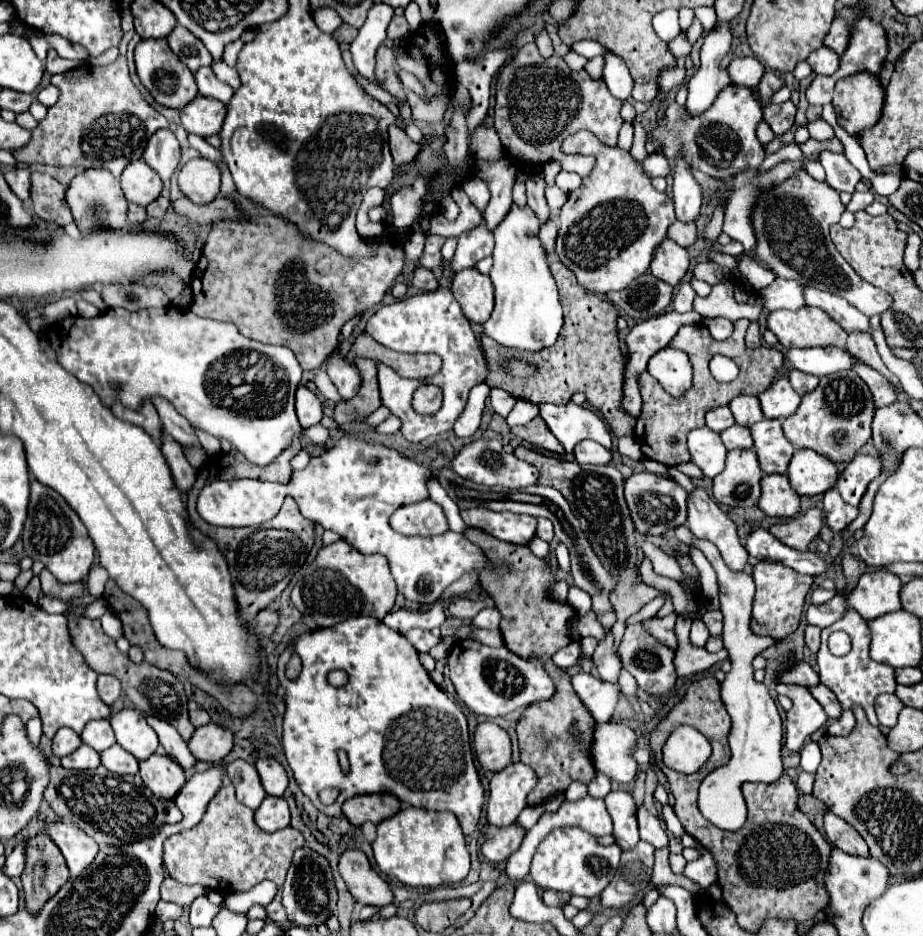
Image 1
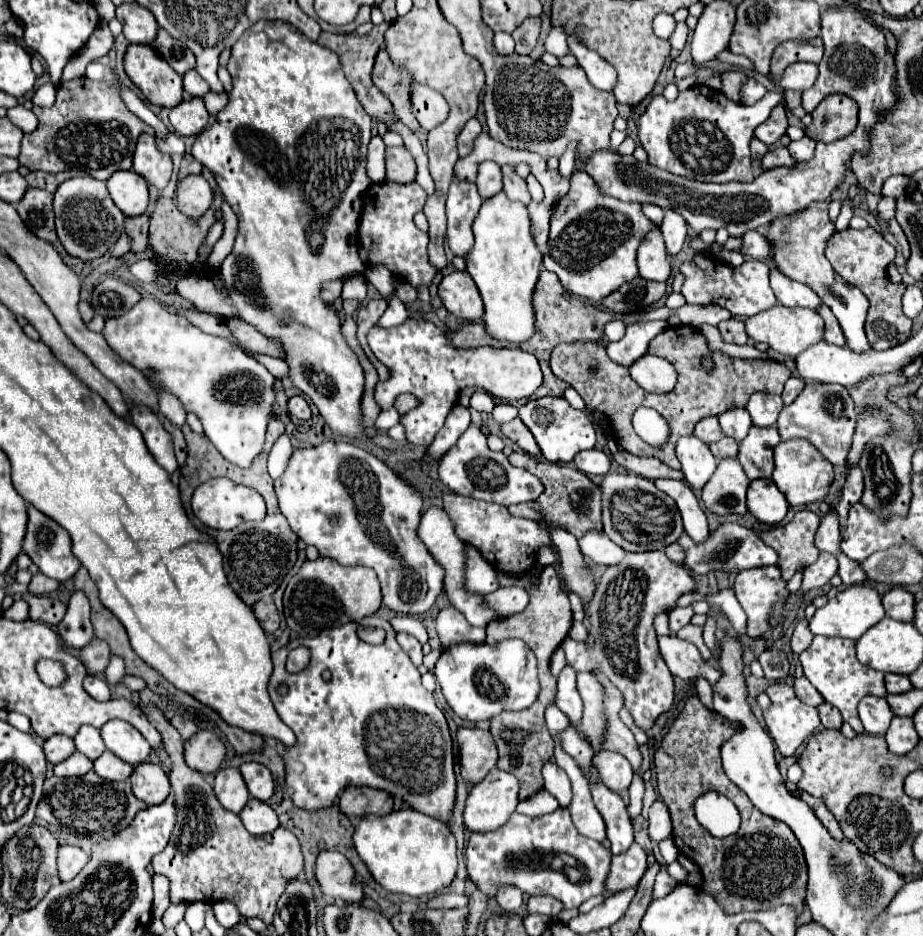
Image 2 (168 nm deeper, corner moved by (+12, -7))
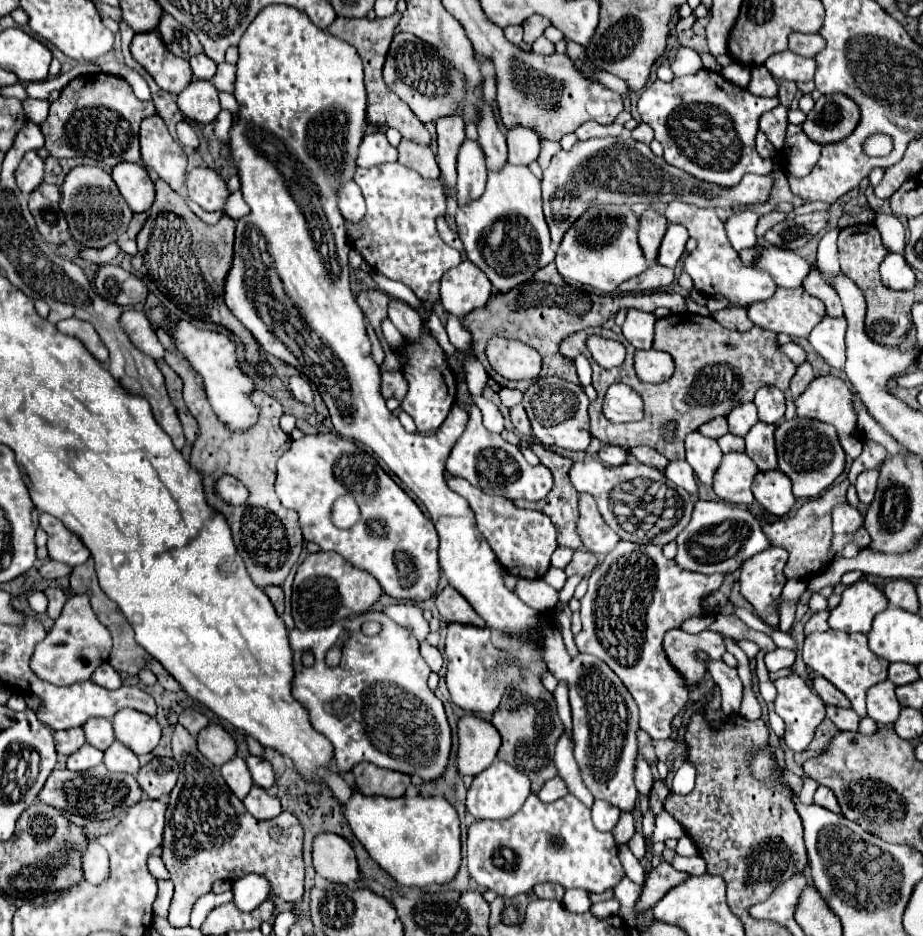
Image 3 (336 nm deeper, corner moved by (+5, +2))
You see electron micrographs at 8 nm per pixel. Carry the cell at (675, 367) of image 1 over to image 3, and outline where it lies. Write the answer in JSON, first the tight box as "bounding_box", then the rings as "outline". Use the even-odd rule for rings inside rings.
{"bounding_box":[634,351,674,383],"outline":[[[636,351],[634,353],[636,375],[646,383],[668,381],[674,373],[674,359],[664,351]]]}

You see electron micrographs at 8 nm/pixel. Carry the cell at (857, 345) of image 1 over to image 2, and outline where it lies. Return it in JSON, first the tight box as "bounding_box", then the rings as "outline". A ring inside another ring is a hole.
{"bounding_box":[817,304,845,346],"outline":[[[821,304],[817,312],[819,312],[821,318],[825,320],[825,336],[823,336],[823,338],[827,338],[827,342],[831,342],[831,344],[845,346],[845,336],[843,336],[843,332],[841,332],[841,326],[839,326],[837,318],[831,314],[829,306]]]}

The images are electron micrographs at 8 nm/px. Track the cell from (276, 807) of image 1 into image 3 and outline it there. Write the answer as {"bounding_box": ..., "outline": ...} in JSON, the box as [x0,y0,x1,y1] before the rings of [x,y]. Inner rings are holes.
{"bounding_box":[244,785,282,819],"outline":[[[256,785],[250,789],[248,797],[244,799],[244,805],[256,819],[272,819],[282,813],[280,801],[276,797],[270,797],[264,789]]]}

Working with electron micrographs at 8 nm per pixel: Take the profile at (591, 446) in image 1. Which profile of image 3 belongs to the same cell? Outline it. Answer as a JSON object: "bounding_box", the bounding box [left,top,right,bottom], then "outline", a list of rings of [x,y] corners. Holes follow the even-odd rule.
{"bounding_box":[598,445,628,467],"outline":[[[602,445],[600,451],[598,451],[598,459],[606,465],[612,465],[612,467],[622,465],[626,461],[626,455],[628,455],[626,449],[614,447],[614,445]]]}

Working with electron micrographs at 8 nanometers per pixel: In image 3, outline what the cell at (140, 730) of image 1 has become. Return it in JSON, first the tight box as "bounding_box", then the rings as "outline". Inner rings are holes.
{"bounding_box":[114,709,160,755],"outline":[[[122,709],[114,715],[114,735],[120,743],[136,755],[150,753],[160,741],[160,725],[154,717],[138,713],[136,709]]]}

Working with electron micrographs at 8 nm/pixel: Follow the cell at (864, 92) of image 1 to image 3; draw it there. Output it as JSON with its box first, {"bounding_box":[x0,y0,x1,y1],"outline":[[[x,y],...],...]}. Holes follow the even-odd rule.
{"bounding_box":[804,93,860,143],"outline":[[[842,93],[822,95],[804,121],[804,133],[816,143],[834,143],[848,137],[860,121],[860,107]]]}

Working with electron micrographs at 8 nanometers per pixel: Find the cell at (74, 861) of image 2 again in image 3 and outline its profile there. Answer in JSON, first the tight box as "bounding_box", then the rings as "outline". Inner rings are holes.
{"bounding_box":[82,841,108,883],"outline":[[[88,841],[82,855],[82,871],[90,883],[102,883],[108,873],[108,853],[96,841]]]}

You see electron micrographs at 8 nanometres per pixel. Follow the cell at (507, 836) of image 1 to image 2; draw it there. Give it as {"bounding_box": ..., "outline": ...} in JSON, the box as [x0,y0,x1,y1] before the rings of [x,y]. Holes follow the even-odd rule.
{"bounding_box":[465,808,613,908],"outline":[[[557,808],[555,812],[537,818],[521,816],[515,812],[509,818],[509,822],[499,830],[473,832],[469,836],[465,854],[469,880],[489,898],[495,898],[501,886],[517,886],[521,892],[529,896],[553,896],[561,900],[565,908],[579,908],[581,902],[605,892],[605,880],[613,856],[601,842],[595,842],[575,830],[575,824],[571,822],[571,814],[567,814],[567,808]],[[549,852],[571,854],[583,870],[583,876],[577,876],[573,882],[565,872],[541,868],[537,864],[537,858]]]}

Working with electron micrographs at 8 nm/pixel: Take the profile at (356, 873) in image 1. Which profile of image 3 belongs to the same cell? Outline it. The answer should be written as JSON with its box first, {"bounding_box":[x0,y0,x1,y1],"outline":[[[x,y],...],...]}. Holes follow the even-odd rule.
{"bounding_box":[314,833,360,883],"outline":[[[320,833],[314,839],[314,869],[334,883],[358,883],[360,871],[352,847],[334,833]]]}

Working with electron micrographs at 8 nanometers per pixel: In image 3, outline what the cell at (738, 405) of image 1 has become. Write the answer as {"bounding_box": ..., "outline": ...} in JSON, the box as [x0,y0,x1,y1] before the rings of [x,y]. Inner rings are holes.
{"bounding_box":[726,403,758,437],"outline":[[[754,403],[738,405],[738,407],[734,407],[734,409],[728,413],[726,419],[728,419],[728,425],[730,425],[730,433],[744,437],[744,435],[758,423],[756,405],[754,405]]]}

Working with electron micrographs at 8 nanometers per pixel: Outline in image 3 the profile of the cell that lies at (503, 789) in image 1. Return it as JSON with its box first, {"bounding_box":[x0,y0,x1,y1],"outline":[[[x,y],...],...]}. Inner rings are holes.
{"bounding_box":[466,759,530,819],"outline":[[[496,759],[486,771],[474,777],[468,789],[466,809],[474,819],[508,819],[522,807],[528,795],[530,795],[530,779],[524,773],[516,771],[512,765],[506,765],[504,761]]]}

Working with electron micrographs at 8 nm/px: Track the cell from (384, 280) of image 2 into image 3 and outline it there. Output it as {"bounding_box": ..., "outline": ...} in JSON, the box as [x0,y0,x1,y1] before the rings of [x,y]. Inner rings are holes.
{"bounding_box":[388,299,422,339],"outline":[[[390,299],[388,317],[404,337],[408,337],[408,339],[418,337],[422,319],[420,319],[418,311],[414,311],[410,305],[406,305],[404,301],[398,301],[398,299]]]}

